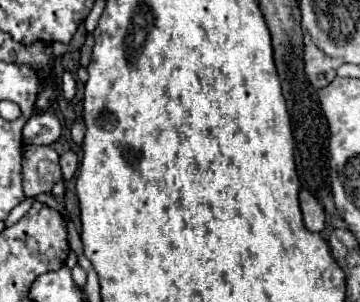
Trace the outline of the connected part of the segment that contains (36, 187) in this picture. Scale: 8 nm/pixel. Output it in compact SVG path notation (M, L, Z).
M24 145L22 149L22 183L24 183L24 193L26 197L38 197L40 193L50 193L52 187L62 181L62 171L60 171L60 157L52 147L44 145Z

